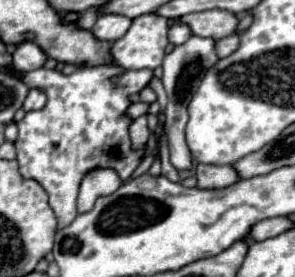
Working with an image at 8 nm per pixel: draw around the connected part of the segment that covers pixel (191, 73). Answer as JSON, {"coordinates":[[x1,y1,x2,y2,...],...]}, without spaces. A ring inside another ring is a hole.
{"coordinates":[[191,35,183,45,177,45,171,53,165,55,163,61,163,87,167,91,169,103,165,107,165,135,169,141,169,151,171,151,171,163,183,171,183,169,193,169,193,159,191,159,191,151,189,145,185,141,185,125,189,121,189,101,193,99,203,75,217,63,217,51,215,51,215,41,213,39,203,39,197,35]]}

